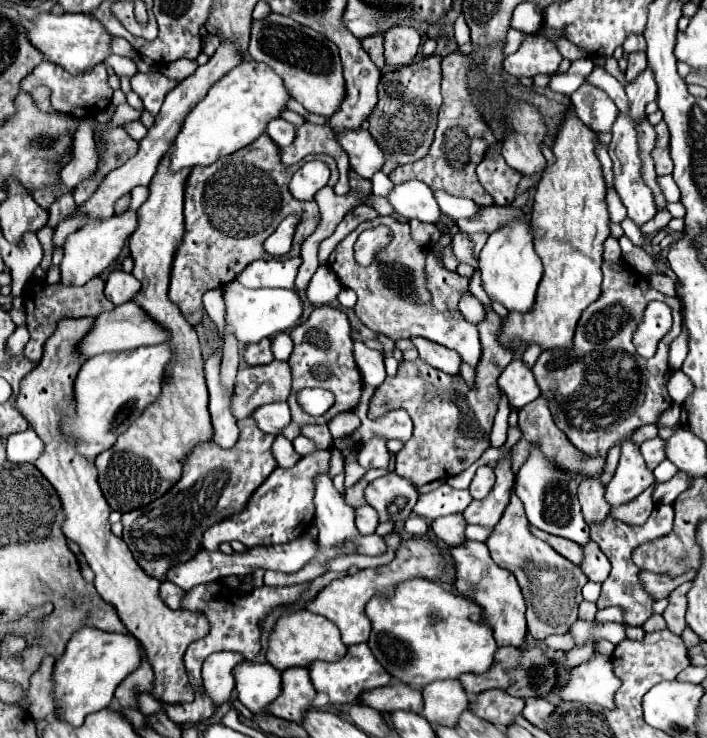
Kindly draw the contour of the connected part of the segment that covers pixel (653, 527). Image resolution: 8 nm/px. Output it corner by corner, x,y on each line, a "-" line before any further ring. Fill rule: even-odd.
658,504
642,526
630,526
616,518
608,518
604,520
604,524
596,524
596,528
592,528
592,540
600,546
600,550
608,556
612,564
610,576
602,582
602,592
596,602
598,608
608,608
608,606
622,608
624,622
630,626
642,626
652,616
654,598
646,592
644,584
640,582
640,568
632,562
632,550
648,540
656,540
660,536
670,534
672,522
674,522
674,508
668,504

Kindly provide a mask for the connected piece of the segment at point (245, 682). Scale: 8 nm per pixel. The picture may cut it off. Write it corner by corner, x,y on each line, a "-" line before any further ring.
242,662
234,670
236,692
242,706
246,706
254,716
270,714
270,704
280,696
280,672
272,664

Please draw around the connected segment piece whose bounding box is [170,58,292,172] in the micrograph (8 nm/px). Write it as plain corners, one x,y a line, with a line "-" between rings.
246,58
226,76
222,76
208,90
206,98
200,100
196,108
186,116
182,130
174,140
170,170
176,172
182,168
208,166
218,158
252,144
258,136
266,132
270,120
280,118
290,98
292,96
288,88
284,88
284,82
272,68
268,68
268,64
260,64
252,58

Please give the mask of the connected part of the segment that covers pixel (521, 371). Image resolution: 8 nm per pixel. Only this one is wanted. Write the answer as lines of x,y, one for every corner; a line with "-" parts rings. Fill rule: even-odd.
518,358
512,360
508,368
500,374
498,386
508,394
510,406
516,410
524,408
528,402
540,396
540,388
536,384
532,370

